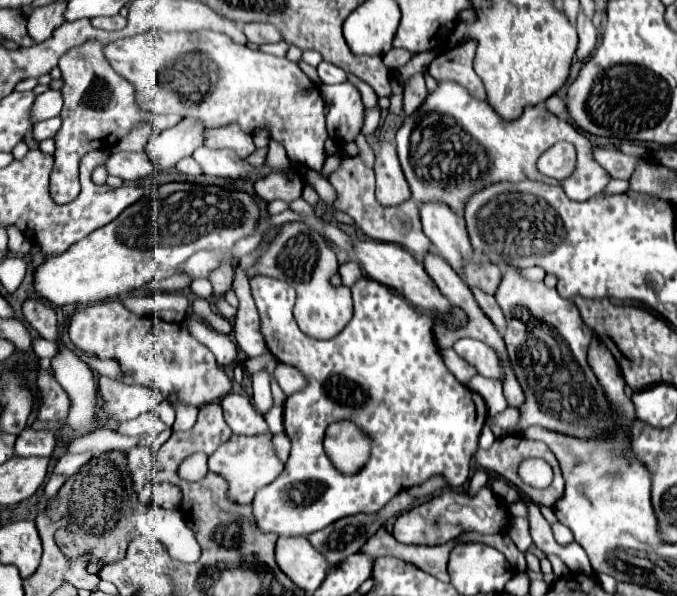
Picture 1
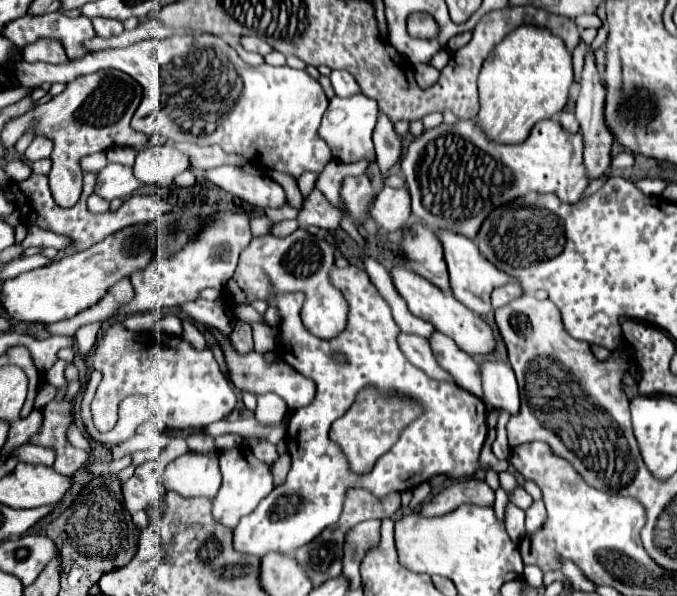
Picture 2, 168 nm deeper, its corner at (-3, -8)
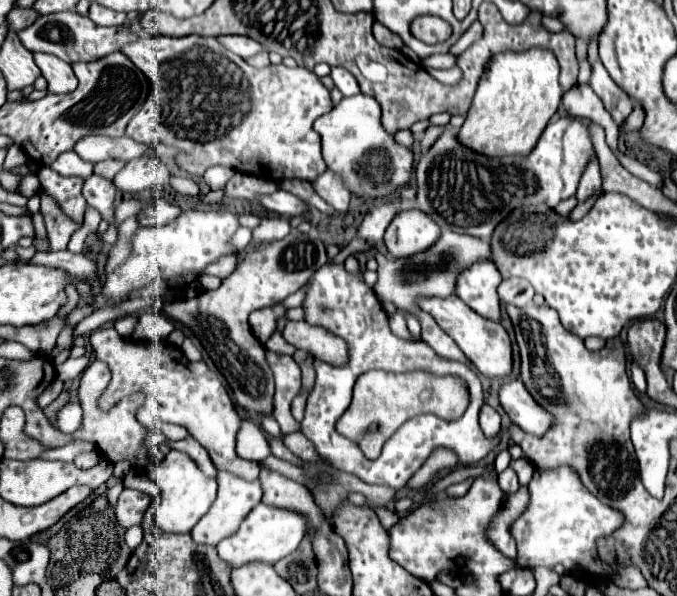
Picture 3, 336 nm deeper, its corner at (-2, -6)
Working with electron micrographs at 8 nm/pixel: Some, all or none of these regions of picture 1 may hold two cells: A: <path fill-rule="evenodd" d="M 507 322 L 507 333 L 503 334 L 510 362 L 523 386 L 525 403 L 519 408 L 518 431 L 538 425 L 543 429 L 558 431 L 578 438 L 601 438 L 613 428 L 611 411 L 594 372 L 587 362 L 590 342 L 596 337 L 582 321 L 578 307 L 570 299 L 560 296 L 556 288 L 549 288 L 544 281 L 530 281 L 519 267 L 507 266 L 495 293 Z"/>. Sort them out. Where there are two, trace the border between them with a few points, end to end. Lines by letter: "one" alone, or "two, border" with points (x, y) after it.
A: one

